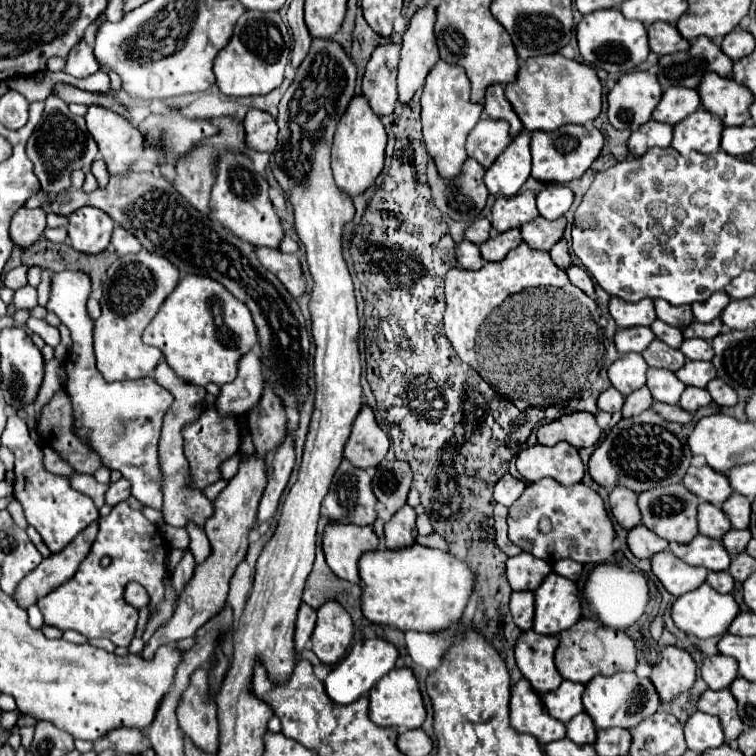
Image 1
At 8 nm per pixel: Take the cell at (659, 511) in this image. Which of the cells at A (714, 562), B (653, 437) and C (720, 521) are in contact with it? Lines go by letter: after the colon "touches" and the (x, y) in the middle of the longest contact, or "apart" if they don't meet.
A: touches (681, 542)
B: touches (659, 486)
C: touches (696, 517)

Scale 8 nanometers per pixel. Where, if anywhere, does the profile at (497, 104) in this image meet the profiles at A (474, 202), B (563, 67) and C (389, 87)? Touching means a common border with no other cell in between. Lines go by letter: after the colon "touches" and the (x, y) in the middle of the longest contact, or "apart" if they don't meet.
A: apart
B: touches (512, 107)
C: apart

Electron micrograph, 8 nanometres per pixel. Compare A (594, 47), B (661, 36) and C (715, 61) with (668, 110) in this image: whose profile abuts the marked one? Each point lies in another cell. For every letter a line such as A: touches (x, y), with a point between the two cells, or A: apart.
A: apart
B: apart
C: touches (681, 85)

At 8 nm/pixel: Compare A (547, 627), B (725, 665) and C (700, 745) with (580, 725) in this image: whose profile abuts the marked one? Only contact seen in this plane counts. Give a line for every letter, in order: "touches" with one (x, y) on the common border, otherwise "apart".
A: apart
B: apart
C: apart

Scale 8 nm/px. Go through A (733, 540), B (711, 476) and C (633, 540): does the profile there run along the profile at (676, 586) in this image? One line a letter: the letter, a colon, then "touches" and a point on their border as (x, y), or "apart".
A: apart
B: apart
C: touches (657, 552)

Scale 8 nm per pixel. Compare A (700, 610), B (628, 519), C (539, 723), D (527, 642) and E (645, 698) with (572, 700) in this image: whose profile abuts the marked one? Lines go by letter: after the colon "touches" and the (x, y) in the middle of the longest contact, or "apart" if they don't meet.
A: apart
B: apart
C: touches (549, 714)
D: touches (554, 689)
E: touches (581, 699)

